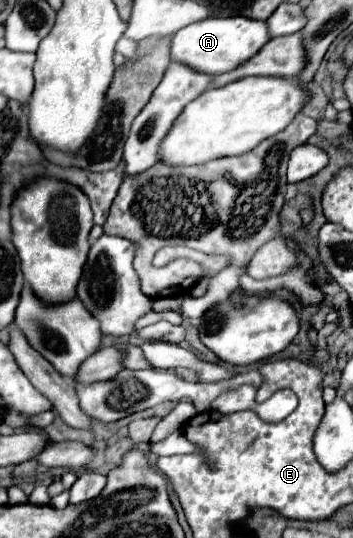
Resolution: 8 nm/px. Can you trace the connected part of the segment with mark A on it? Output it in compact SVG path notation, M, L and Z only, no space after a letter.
M209 17L193 25L183 27L173 35L171 41L171 61L181 61L195 71L205 71L207 75L221 75L233 71L241 63L249 61L267 41L271 39L265 21L237 17Z

